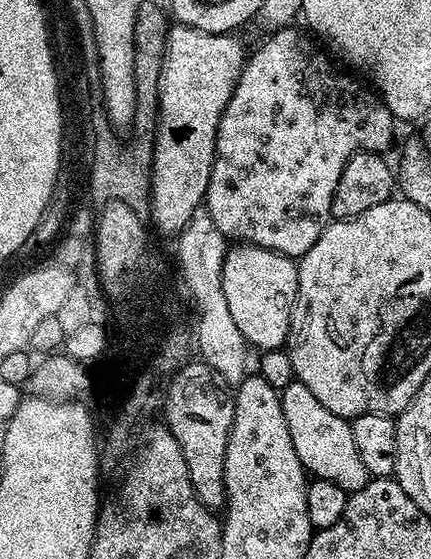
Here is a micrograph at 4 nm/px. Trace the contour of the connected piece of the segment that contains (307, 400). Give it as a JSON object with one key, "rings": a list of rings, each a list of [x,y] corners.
{"rings":[[[298,379],[281,390],[281,407],[285,411],[285,423],[289,423],[289,436],[293,438],[297,459],[301,459],[304,470],[312,478],[329,479],[329,483],[337,483],[337,487],[349,495],[367,485],[369,474],[365,463],[361,463],[361,455],[357,455],[357,443],[353,443],[348,418],[333,415],[333,411],[321,407],[317,395]]]}

